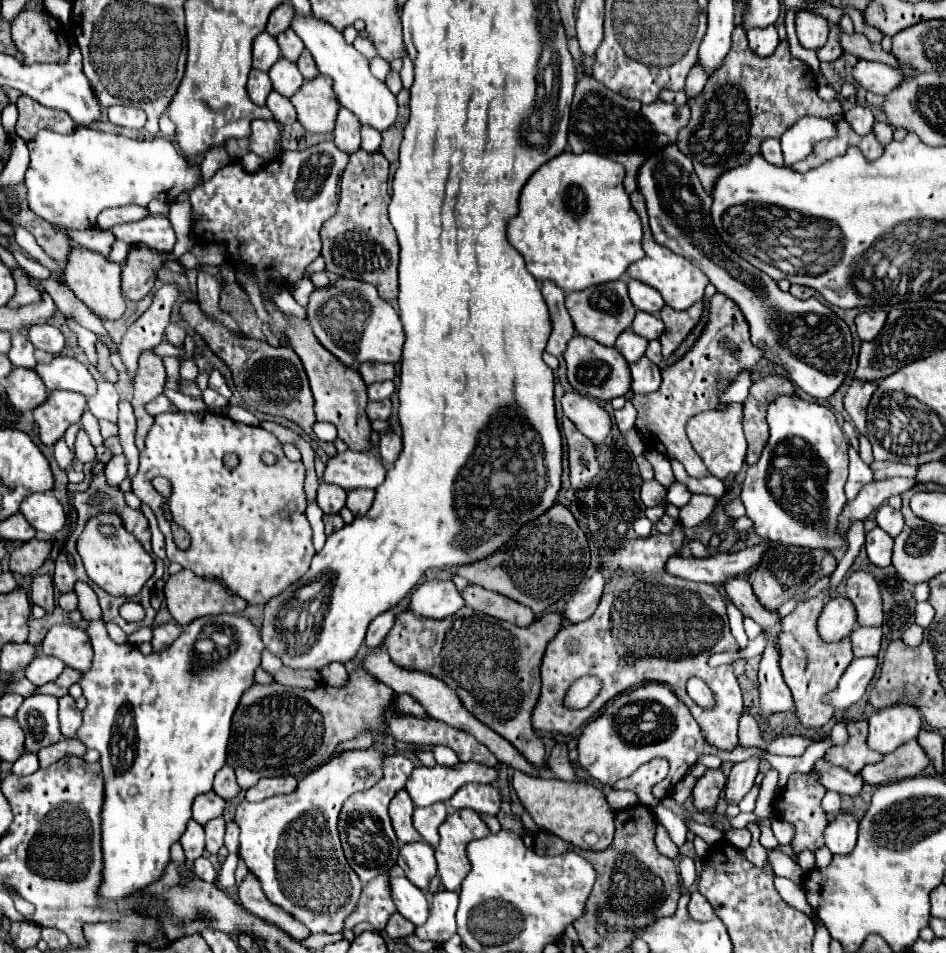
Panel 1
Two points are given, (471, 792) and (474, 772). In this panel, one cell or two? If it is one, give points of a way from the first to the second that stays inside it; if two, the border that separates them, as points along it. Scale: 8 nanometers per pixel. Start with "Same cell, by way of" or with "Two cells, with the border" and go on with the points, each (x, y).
Two cells, with the border (449, 801), (452, 798), (452, 795), (454, 795), (454, 793), (456, 793), (458, 789), (461, 789), (464, 785), (466, 785), (466, 783), (492, 784)

